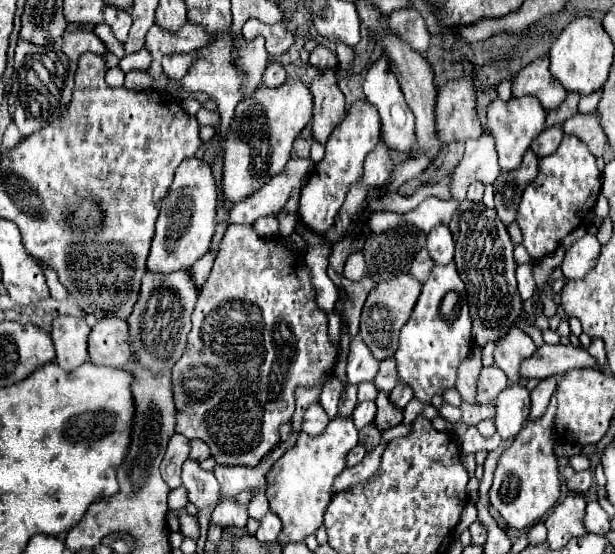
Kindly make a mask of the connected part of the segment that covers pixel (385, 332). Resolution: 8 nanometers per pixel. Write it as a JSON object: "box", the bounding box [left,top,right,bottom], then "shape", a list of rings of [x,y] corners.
{"box":[361,274,421,360],"shape":[[[399,274],[391,280],[385,280],[369,292],[361,312],[361,338],[365,340],[365,344],[369,346],[369,350],[377,360],[385,360],[395,354],[397,336],[405,326],[405,322],[409,320],[419,294],[421,294],[421,284],[413,280],[409,274]]]}

